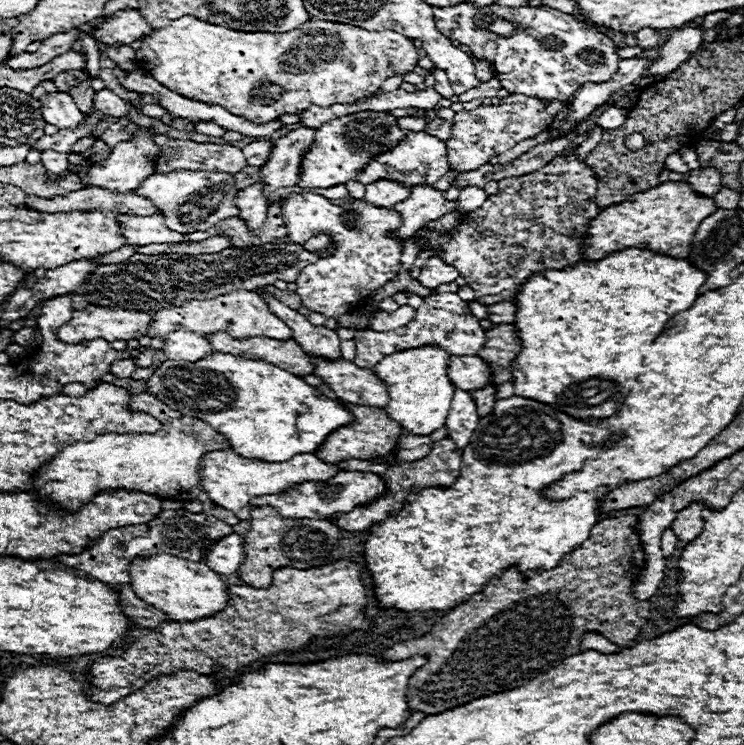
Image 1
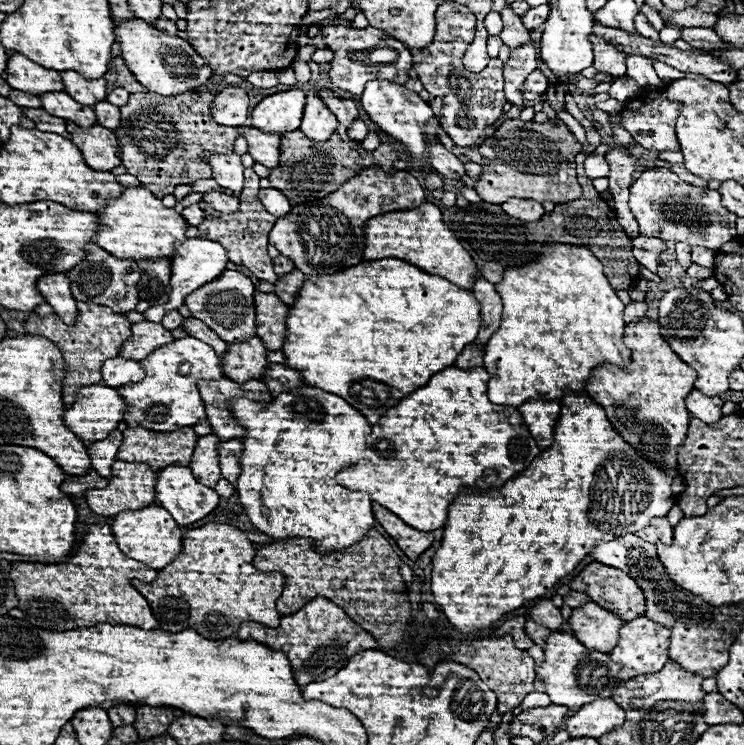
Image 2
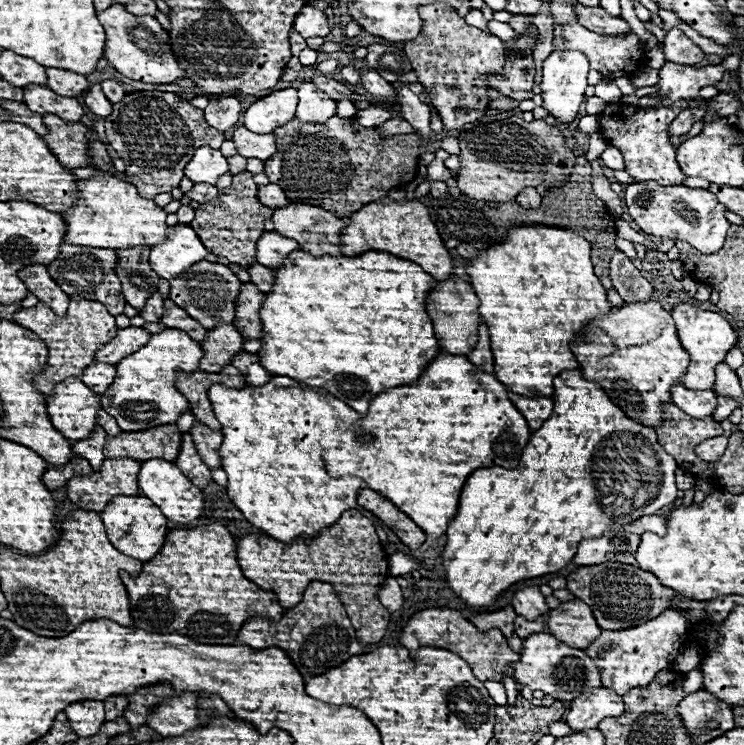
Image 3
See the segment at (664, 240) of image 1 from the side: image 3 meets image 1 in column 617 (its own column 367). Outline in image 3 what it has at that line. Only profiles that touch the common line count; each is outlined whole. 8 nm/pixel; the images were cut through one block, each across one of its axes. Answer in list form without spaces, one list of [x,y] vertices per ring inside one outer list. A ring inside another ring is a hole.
[[[384,198],[380,202],[370,202],[362,206],[348,220],[348,226],[342,234],[342,254],[344,256],[360,256],[368,250],[390,252],[392,256],[400,256],[404,260],[416,262],[436,280],[448,280],[452,276],[452,256],[444,246],[438,228],[430,220],[428,208],[422,202],[404,202]]]

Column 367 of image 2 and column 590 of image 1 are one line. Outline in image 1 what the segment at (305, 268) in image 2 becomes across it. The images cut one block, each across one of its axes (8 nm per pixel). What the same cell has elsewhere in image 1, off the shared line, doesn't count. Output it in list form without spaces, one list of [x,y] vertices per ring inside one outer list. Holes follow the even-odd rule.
[[[558,156],[536,172],[504,178],[498,184],[502,192],[488,196],[480,208],[472,210],[452,238],[432,232],[424,240],[442,244],[438,256],[460,270],[478,298],[516,292],[532,274],[562,270],[584,260],[582,244],[588,224],[600,214],[594,202],[596,174],[574,158]]]

